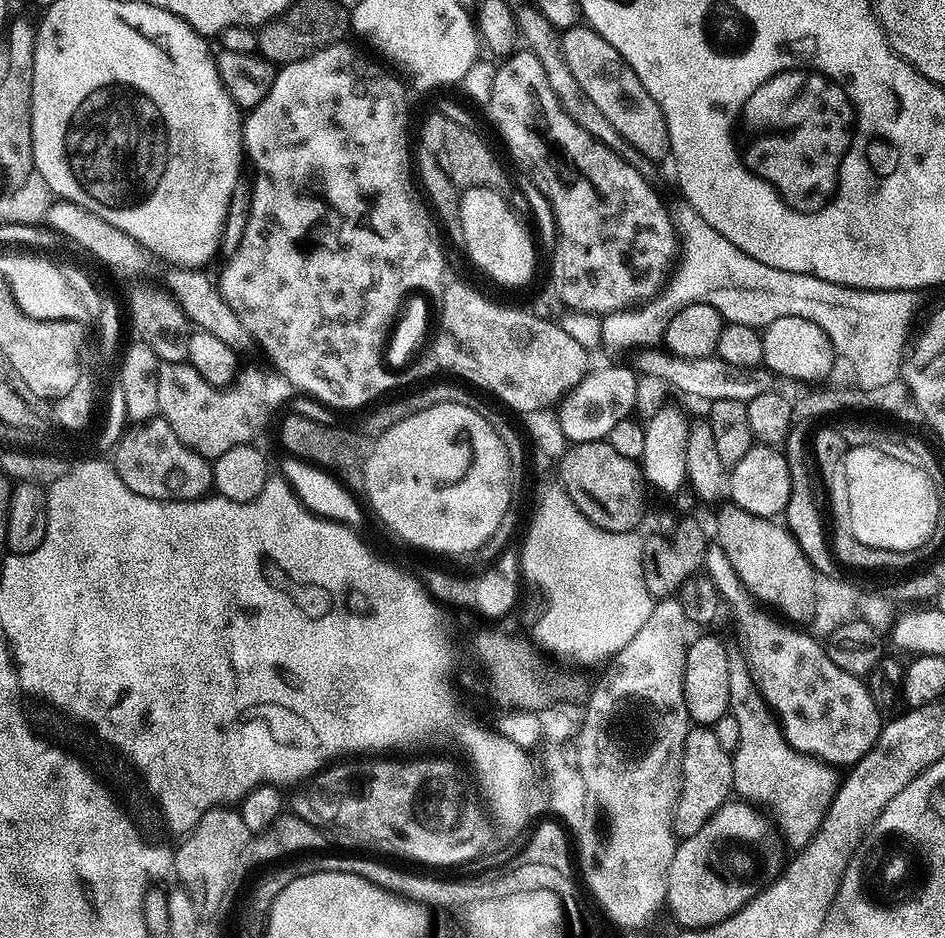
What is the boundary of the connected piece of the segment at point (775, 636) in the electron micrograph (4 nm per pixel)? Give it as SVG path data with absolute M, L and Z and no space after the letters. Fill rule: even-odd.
M717 542L708 545L703 571L718 586L727 611L728 608L732 611L736 636L744 651L743 663L756 689L772 709L788 745L825 764L857 764L876 745L882 727L881 709L876 707L867 683L861 677L846 674L846 670L838 670L830 662L827 647L815 635L797 630L783 619L775 620L776 616L743 584Z

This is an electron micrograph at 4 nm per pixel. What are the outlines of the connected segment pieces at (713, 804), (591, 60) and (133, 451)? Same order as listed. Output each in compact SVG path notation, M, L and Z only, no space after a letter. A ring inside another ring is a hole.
M689 727L686 734L682 779L674 817L677 837L683 838L690 834L698 834L698 830L702 830L702 826L708 819L723 804L729 803L732 795L732 753L722 750L711 727Z
M587 26L563 29L558 36L558 49L570 68L573 85L584 91L585 98L604 115L605 122L646 159L667 161L672 147L666 118L622 54Z
M163 418L133 423L115 443L114 451L116 453L110 456L110 463L118 478L122 478L134 494L155 500L198 500L209 495L204 484L213 487L213 465L210 463L204 468L198 453L182 443Z

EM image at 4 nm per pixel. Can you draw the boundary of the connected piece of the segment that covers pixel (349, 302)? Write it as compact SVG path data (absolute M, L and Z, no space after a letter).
M341 42L318 50L304 60L283 65L277 71L274 86L270 86L270 94L266 94L266 98L262 98L262 102L258 102L258 106L254 106L242 120L246 160L250 168L252 164L253 170L256 171L256 181L253 182L252 188L250 187L252 205L250 218L246 222L246 234L242 234L238 250L227 261L228 266L224 273L218 276L218 287L224 301L239 314L249 337L255 343L256 340L260 343L261 350L273 364L269 365L283 376L295 391L297 388L300 392L309 392L332 408L360 408L368 403L371 405L381 399L379 396L383 392L392 392L395 389L396 376L386 373L381 365L380 342L386 334L385 327L391 323L397 300L400 300L405 290L418 290L421 294L440 294L446 283L444 252L436 245L436 240L428 229L428 220L424 217L425 205L414 183L414 156L412 160L411 154L408 153L409 89L399 75L391 76L383 68L385 65L380 64L375 64L370 57L363 56L358 49L351 48L348 42Z

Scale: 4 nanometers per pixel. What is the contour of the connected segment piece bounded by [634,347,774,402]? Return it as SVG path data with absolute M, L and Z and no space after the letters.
M659 347L646 348L636 355L634 368L640 376L650 378L662 378L669 384L671 389L685 392L688 396L697 396L700 400L711 402L722 398L734 398L745 402L758 398L758 394L766 394L773 391L774 377L767 368L761 366L756 369L738 368L730 366L730 362L722 362L720 357L713 354L706 358L694 360L682 359L680 356L673 356Z

